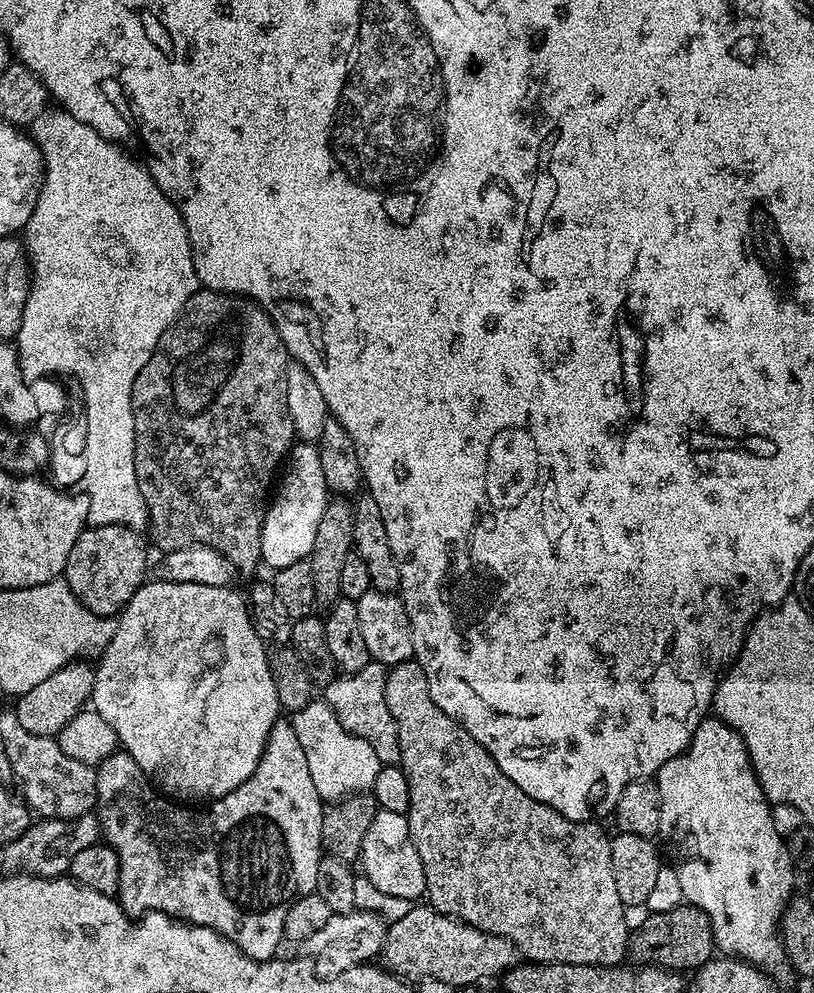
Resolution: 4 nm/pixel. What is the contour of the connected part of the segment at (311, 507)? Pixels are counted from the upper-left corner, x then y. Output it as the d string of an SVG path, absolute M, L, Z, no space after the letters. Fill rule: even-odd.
M312 442L293 443L292 451L283 465L282 475L275 485L274 495L264 513L260 531L260 559L265 565L269 564L269 569L294 566L294 562L311 556L314 534L329 499L326 477L322 475L319 447Z

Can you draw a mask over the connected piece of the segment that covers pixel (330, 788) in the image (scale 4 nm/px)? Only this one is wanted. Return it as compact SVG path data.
M313 698L309 704L302 706L302 710L291 713L290 723L298 736L298 743L302 745L302 754L306 754L306 766L321 800L335 802L371 789L382 767L378 754L374 754L374 750L358 738L358 734L350 734L323 699Z

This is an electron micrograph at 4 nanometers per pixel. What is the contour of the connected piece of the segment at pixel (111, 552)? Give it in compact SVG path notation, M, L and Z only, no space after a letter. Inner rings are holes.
M97 523L85 527L84 532L70 549L70 558L66 558L63 580L70 590L90 610L99 616L115 617L134 598L134 594L146 583L150 572L148 548L145 537L128 527L127 524Z

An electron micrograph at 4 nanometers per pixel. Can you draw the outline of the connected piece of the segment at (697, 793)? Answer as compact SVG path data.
M705 718L698 726L698 730L694 730L688 748L681 755L670 758L670 762L666 762L666 766L660 768L654 779L656 789L660 795L660 830L658 836L661 841L664 839L672 847L672 856L676 859L674 867L678 874L678 882L682 886L685 901L693 904L695 908L701 908L710 918L712 933L716 939L716 948L719 951L724 951L721 953L725 957L745 960L746 963L754 964L768 974L776 974L776 971L782 966L785 967L786 964L784 943L780 941L780 917L784 915L784 909L788 907L788 901L793 899L792 883L795 882L796 876L792 873L792 870L794 871L794 861L791 854L788 853L785 837L780 836L778 830L774 830L772 804L764 796L756 772L752 768L752 763L748 760L746 742L742 742L740 735L726 722L715 718Z

